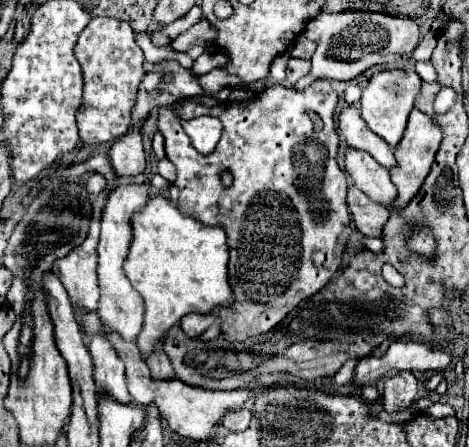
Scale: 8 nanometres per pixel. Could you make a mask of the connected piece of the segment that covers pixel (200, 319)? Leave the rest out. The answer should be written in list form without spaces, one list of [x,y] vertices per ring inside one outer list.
[[[189,313],[181,319],[181,329],[189,335],[189,337],[197,337],[199,333],[203,333],[211,323],[215,321],[215,313],[207,313],[207,315],[201,315],[201,313]]]

